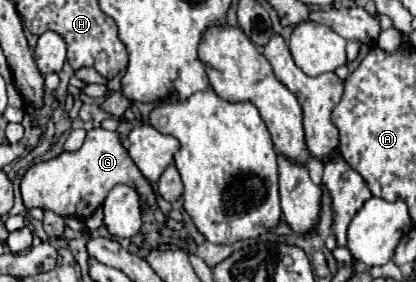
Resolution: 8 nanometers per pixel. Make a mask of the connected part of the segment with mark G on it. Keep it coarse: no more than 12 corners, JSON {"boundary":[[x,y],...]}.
{"boundary":[[120,133],[32,165],[26,209],[86,221],[114,185],[134,187],[142,213],[156,195]]}

